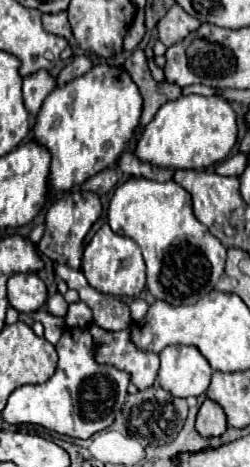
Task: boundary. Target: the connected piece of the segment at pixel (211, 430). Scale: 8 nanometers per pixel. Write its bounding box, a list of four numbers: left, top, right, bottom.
[196,400,226,436]

